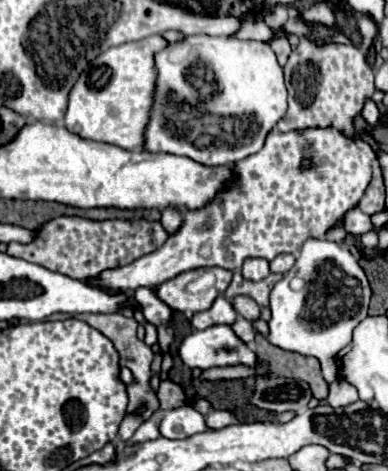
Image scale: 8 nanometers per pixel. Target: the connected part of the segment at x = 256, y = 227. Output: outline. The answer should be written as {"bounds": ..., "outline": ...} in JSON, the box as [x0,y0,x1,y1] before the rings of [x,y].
{"bounds":[88,126,372,290],"outline":[[[334,126],[292,132],[280,132],[278,128],[272,128],[266,136],[264,148],[240,162],[234,162],[230,170],[234,174],[232,182],[228,182],[228,186],[220,190],[214,200],[198,210],[180,208],[182,226],[164,242],[160,250],[146,254],[124,268],[116,268],[116,272],[104,272],[104,280],[88,282],[120,290],[136,290],[140,286],[156,288],[162,282],[192,268],[220,266],[226,270],[236,270],[244,264],[246,258],[274,260],[278,254],[298,254],[308,238],[324,240],[330,228],[342,224],[346,212],[358,206],[372,180],[370,160],[356,148],[350,136],[336,130]]]}

